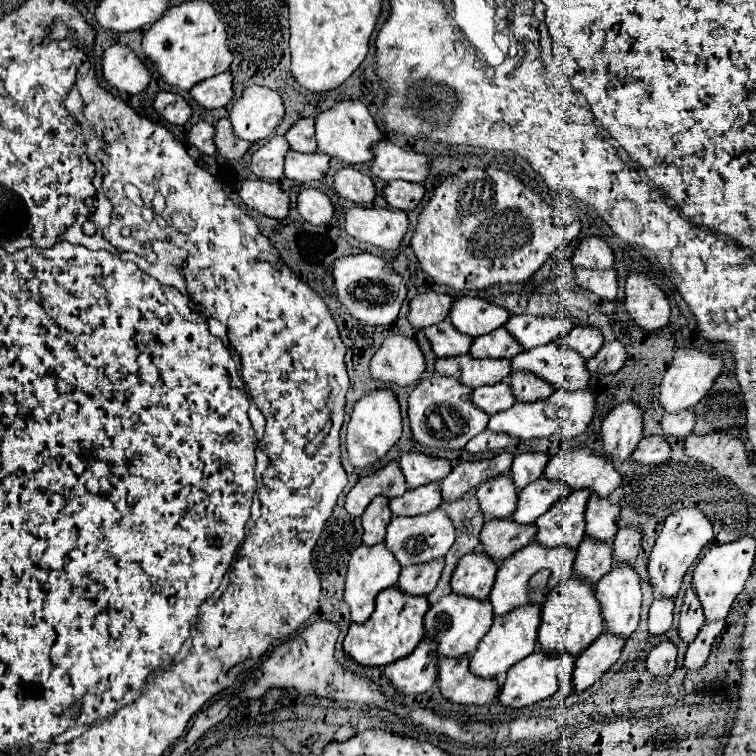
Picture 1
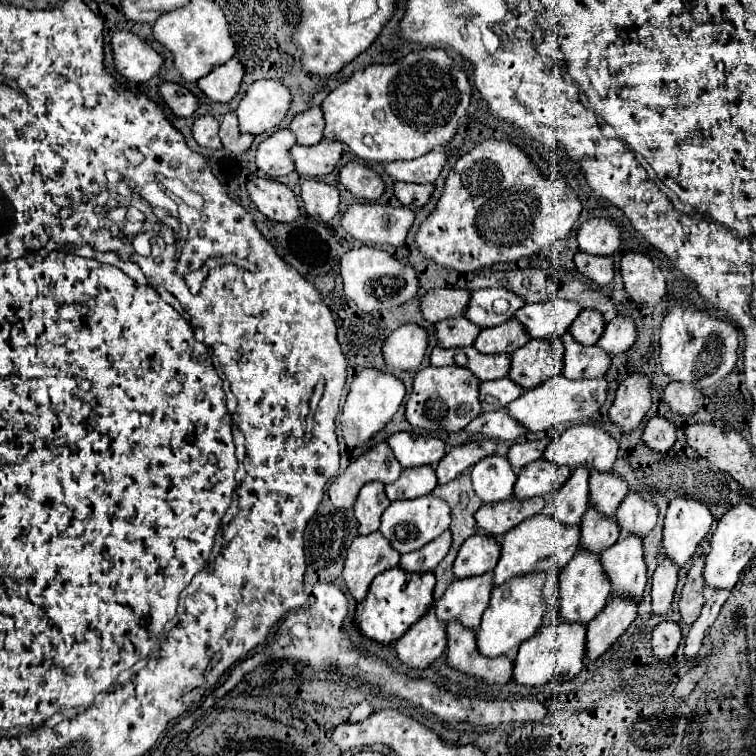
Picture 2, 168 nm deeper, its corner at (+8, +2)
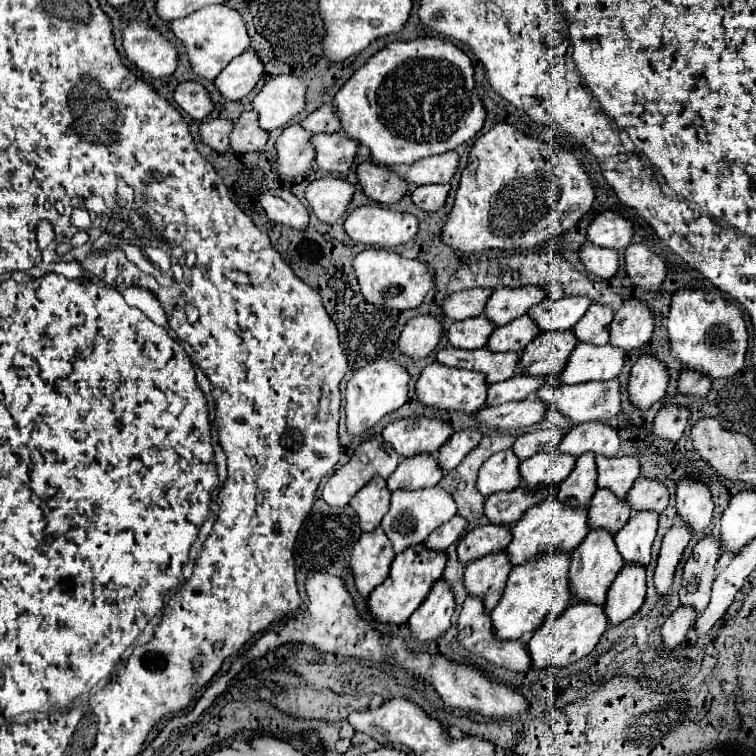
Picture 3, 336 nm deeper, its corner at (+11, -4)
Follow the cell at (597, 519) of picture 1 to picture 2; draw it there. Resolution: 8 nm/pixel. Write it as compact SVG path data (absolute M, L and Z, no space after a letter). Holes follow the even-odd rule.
M593 470L589 476L589 506L607 518L615 514L627 492L627 484L613 474L599 474Z

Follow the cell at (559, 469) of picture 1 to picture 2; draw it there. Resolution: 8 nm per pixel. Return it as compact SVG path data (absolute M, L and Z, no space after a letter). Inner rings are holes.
M577 424L567 428L547 446L547 460L555 466L587 466L589 470L609 472L617 460L617 442L593 424Z

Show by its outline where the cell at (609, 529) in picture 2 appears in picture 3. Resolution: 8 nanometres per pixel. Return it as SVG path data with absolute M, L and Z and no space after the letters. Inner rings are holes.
M598 488L588 508L590 528L608 528L614 534L628 522L630 514L632 510L628 508L626 498L620 500L618 496L612 496L608 488Z

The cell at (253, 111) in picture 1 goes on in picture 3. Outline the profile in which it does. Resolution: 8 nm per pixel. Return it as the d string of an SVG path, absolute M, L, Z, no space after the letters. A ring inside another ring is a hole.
M294 74L274 76L252 100L260 114L260 126L268 132L288 124L306 108L306 84Z

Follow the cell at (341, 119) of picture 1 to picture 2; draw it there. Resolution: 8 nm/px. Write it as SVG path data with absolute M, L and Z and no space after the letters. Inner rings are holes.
M445 50L411 52L399 62L357 70L327 96L321 104L325 118L323 138L343 142L365 162L411 160L435 146L445 146L471 102L467 72Z

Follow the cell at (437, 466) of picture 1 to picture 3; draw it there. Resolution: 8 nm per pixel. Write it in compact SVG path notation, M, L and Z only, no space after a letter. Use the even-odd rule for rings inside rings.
M400 418L390 422L382 436L402 456L414 456L422 452L438 452L440 446L452 436L452 424L442 418Z

